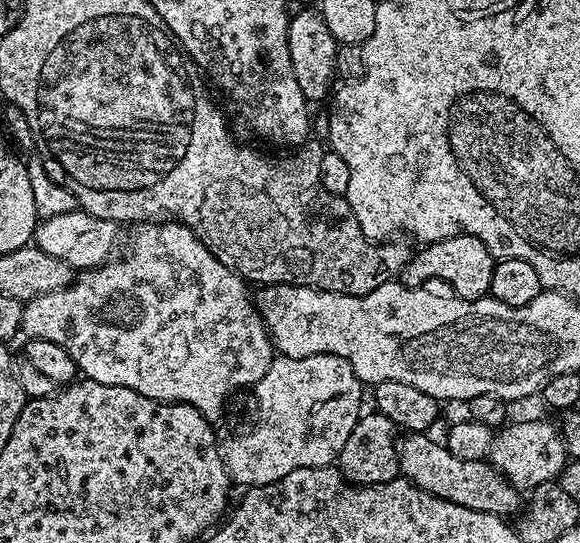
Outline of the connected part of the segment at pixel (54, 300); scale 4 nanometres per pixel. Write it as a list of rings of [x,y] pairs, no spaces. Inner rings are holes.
[[[152,221],[144,223],[138,228],[139,236],[131,247],[131,256],[120,263],[108,261],[102,267],[92,267],[84,270],[83,275],[76,278],[65,289],[57,289],[53,293],[45,293],[36,299],[26,300],[23,308],[22,334],[27,339],[44,339],[45,341],[57,341],[69,357],[79,367],[79,375],[97,381],[101,385],[117,385],[125,389],[133,389],[145,397],[155,399],[159,403],[187,403],[193,409],[197,409],[212,423],[218,424],[225,414],[225,404],[232,393],[240,389],[246,389],[256,383],[269,369],[272,359],[277,352],[271,335],[267,332],[263,318],[259,315],[259,308],[253,298],[252,288],[246,279],[241,278],[235,271],[230,271],[200,239],[195,236],[183,223],[178,221]]]

